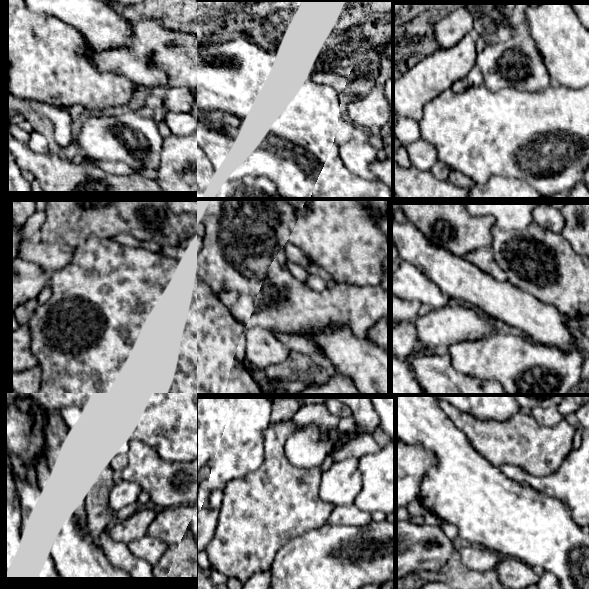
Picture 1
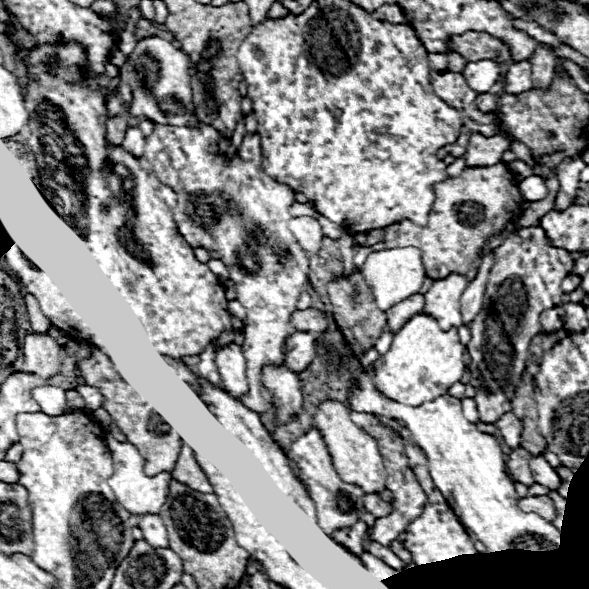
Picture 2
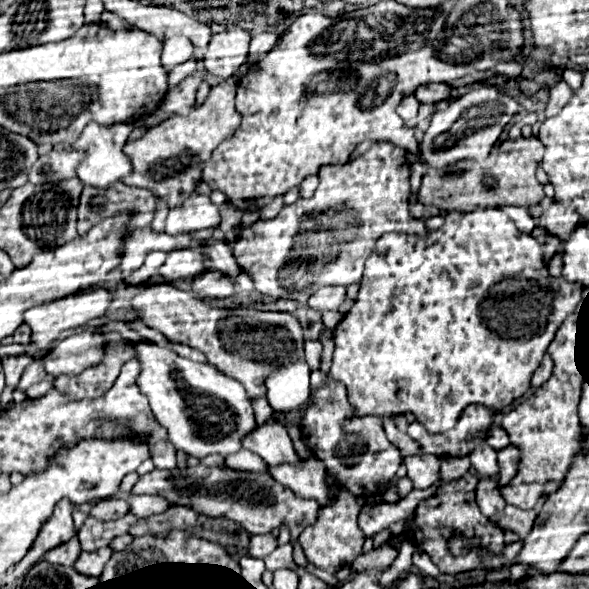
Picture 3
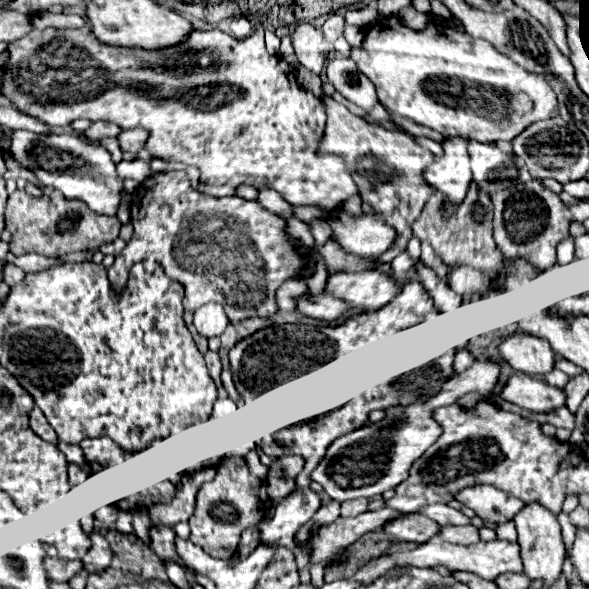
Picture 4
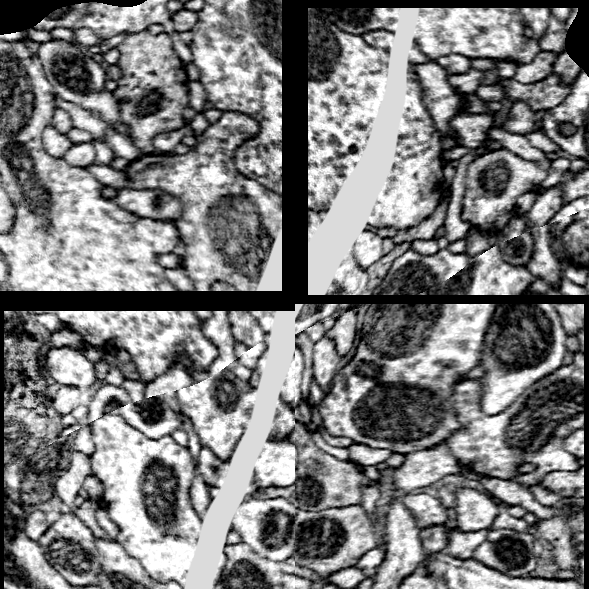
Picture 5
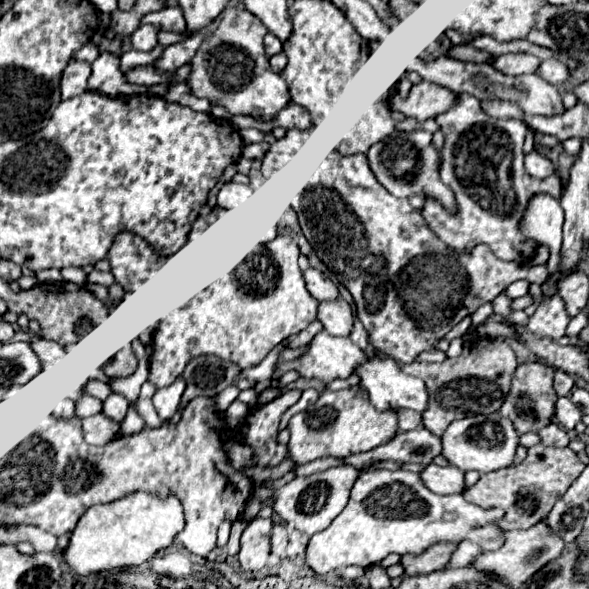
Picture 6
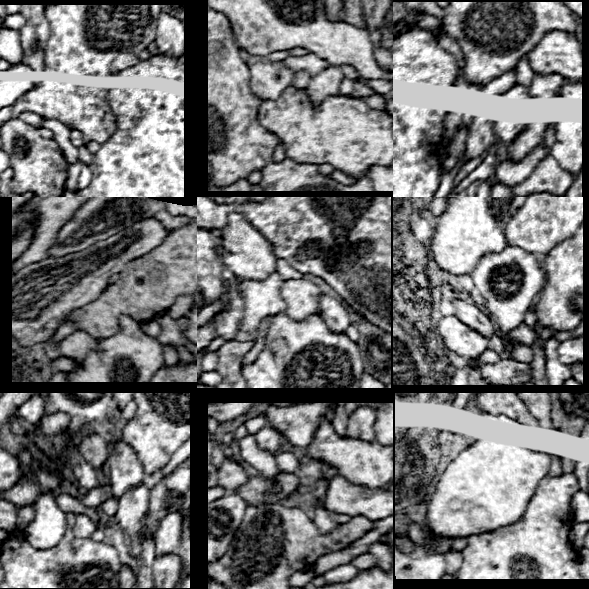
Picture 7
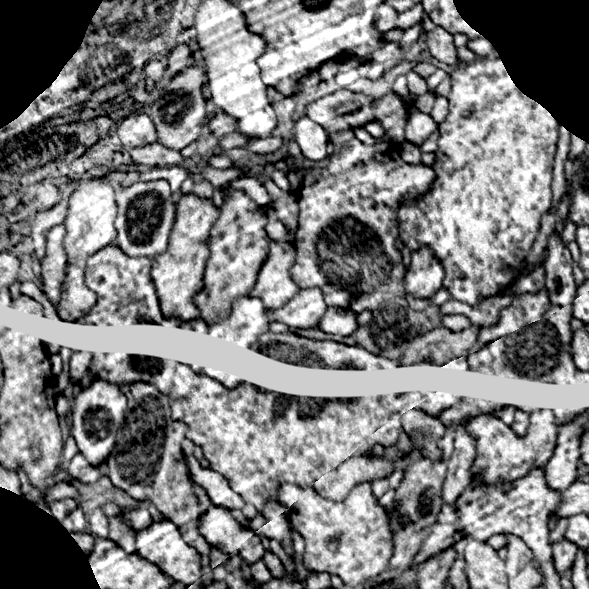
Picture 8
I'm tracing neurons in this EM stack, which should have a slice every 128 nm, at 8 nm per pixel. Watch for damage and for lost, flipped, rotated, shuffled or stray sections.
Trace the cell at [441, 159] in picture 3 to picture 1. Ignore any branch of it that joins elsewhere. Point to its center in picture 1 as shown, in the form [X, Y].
[134, 139]

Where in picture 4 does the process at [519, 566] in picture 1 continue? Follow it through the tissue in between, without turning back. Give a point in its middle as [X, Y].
[466, 535]

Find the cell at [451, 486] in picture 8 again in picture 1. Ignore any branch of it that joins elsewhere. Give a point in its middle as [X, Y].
[476, 559]

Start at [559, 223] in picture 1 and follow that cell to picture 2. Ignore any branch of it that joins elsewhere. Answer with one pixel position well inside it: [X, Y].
[152, 525]

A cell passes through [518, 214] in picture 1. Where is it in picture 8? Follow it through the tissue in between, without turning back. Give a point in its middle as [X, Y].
[248, 317]

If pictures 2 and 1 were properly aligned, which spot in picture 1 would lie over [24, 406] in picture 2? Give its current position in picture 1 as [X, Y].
[410, 94]

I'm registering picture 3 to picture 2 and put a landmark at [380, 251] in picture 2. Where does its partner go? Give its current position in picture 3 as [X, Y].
[301, 365]

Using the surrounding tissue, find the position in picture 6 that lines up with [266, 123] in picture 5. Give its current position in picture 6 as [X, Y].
[134, 218]

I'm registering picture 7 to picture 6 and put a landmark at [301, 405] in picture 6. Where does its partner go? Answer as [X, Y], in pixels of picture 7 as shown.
[206, 311]

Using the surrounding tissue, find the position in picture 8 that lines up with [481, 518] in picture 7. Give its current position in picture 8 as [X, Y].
[241, 20]

